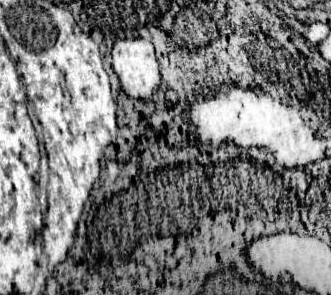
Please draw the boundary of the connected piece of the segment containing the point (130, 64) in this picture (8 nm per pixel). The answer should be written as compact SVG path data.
M119 39L113 45L113 71L123 91L139 101L151 101L161 85L161 71L153 43L145 39Z

